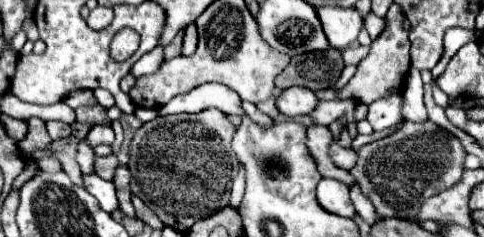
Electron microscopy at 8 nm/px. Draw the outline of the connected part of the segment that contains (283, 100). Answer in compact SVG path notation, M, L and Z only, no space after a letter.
M304 87L284 89L284 91L276 97L276 107L278 107L278 111L284 113L284 115L288 115L288 117L308 115L316 105L318 105L316 95L314 95L310 89L304 89Z

